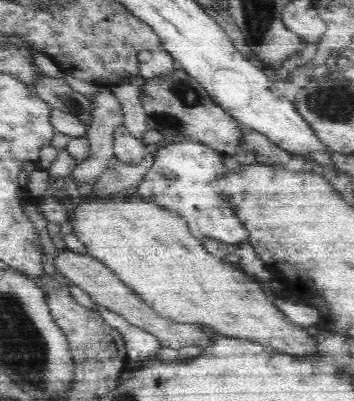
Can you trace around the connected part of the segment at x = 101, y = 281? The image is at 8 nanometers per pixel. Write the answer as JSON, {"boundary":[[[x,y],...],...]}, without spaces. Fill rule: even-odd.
{"boundary":[[[68,248],[63,251],[56,250],[52,264],[69,282],[87,292],[94,303],[119,314],[132,326],[143,328],[146,332],[153,334],[155,338],[158,338],[162,347],[180,350],[186,346],[198,346],[204,350],[208,346],[212,346],[210,334],[202,331],[202,325],[182,324],[156,314],[151,305],[140,300],[140,297],[131,288],[128,288],[120,278],[116,277],[116,274],[112,273],[112,270],[90,255],[74,253]]]}

